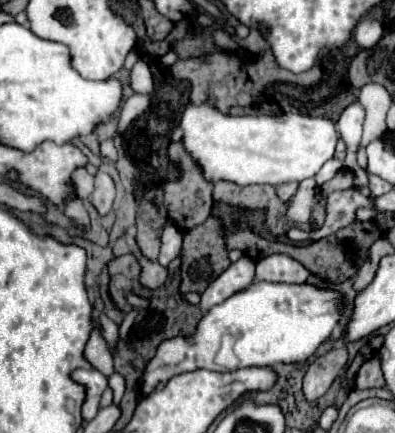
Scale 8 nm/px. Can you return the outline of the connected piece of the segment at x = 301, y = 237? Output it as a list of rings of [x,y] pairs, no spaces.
[[[357,188],[333,192],[327,198],[327,220],[325,224],[317,230],[303,232],[299,228],[291,228],[287,232],[287,238],[291,242],[307,242],[307,240],[321,240],[329,236],[331,232],[337,232],[343,226],[349,226],[355,220],[355,210],[357,208],[371,208],[371,202],[367,196],[363,196]]]

